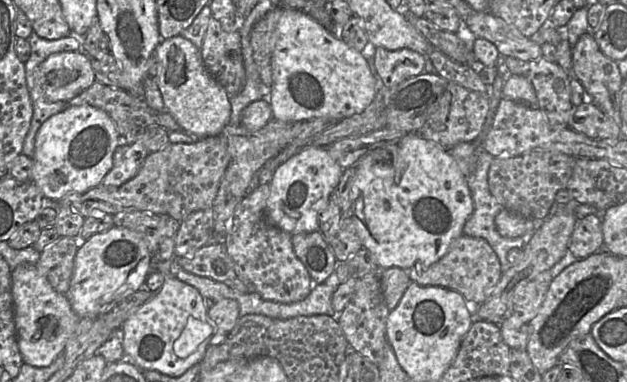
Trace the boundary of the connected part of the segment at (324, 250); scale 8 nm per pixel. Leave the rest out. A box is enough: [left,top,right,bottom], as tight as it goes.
[291,231,336,284]

